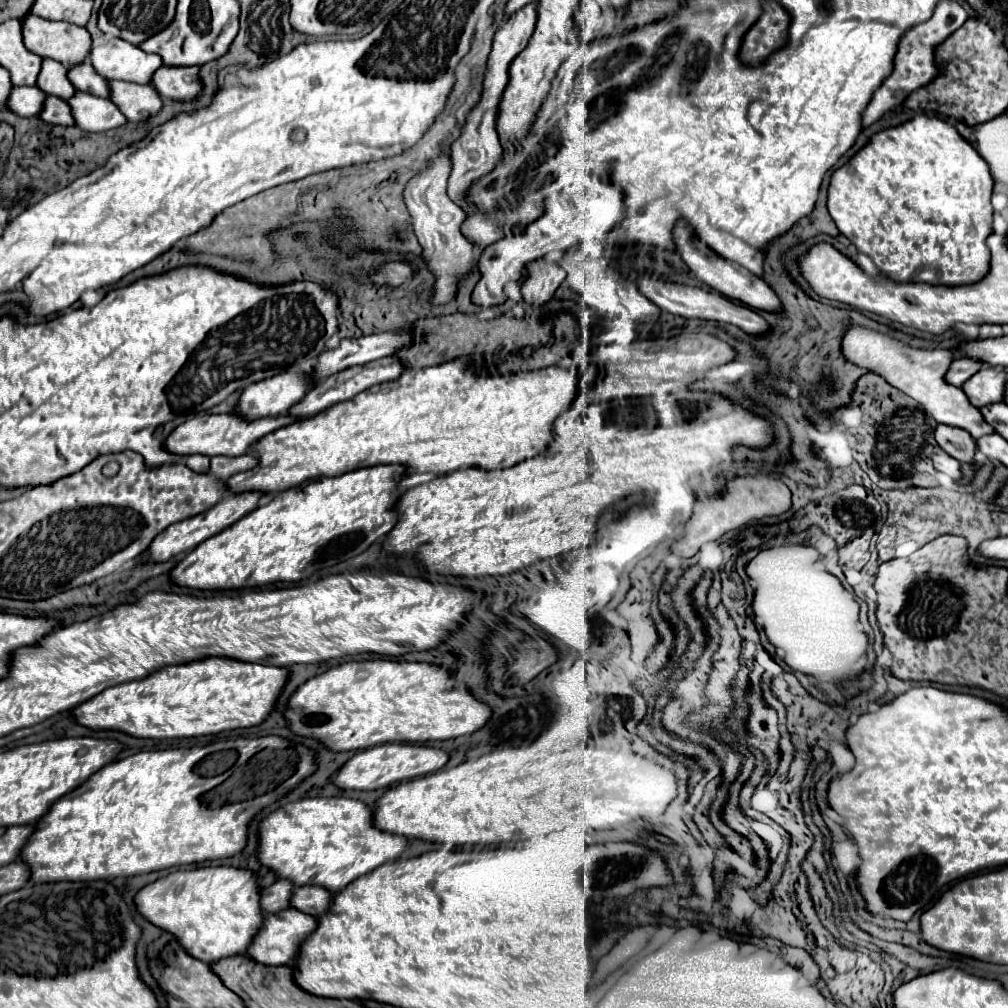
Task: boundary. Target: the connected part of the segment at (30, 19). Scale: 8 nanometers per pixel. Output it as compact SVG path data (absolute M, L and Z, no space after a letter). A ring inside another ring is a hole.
M25 16L23 20L23 42L27 50L39 52L41 58L61 62L65 68L81 64L91 52L91 36L83 26L67 22L41 20L39 16ZM59 50L59 52L51 52Z

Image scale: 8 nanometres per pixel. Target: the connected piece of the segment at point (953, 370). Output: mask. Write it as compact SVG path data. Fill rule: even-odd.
M957 358L957 360L953 360L953 364L947 372L947 382L955 384L955 386L961 386L975 372L979 372L981 366L983 366L983 362L975 360L975 358Z

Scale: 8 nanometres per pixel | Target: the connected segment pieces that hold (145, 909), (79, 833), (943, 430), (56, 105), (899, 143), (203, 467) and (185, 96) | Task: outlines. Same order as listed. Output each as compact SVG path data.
M205 866L177 870L139 890L135 904L147 920L179 936L187 952L207 964L247 952L263 924L259 874L247 868Z
M283 736L235 738L185 750L137 752L97 772L91 784L83 784L79 792L63 796L51 808L51 816L39 820L35 834L21 852L21 860L27 860L31 866L31 882L51 882L137 876L191 862L229 858L245 848L249 822L263 808L297 788L307 776L315 774L317 768L317 756L309 746Z
M939 424L937 430L935 430L935 440L939 442L939 446L941 446L949 456L957 458L959 462L975 462L977 442L975 442L973 436L971 436L969 432L965 432L963 428Z
M49 96L43 112L39 114L41 120L49 124L61 124L61 126L75 126L75 118L71 114L71 106L65 100L59 100L57 96Z
M925 112L919 114L895 128L887 128L881 130L877 134L871 136L871 140L839 170L835 170L831 174L831 182L829 182L829 214L835 220L837 228L841 230L841 234L845 234L859 252L867 254L875 266L891 276L897 282L929 282L929 284L947 284L947 286L959 286L959 284L973 284L977 280L981 280L989 268L989 248L985 246L985 238L991 234L991 214L993 214L993 206L991 206L991 190L993 190L993 180L991 174L987 172L987 164L983 164L983 158L979 156L979 152L957 132L957 128L953 124L949 124L947 120L935 116L933 112Z
M195 454L195 456L187 456L185 464L193 470L193 472L207 472L209 468L209 456L203 454Z
M163 65L153 76L153 86L163 100L179 102L197 100L199 94L203 92L203 84L199 80L199 66L177 68Z

